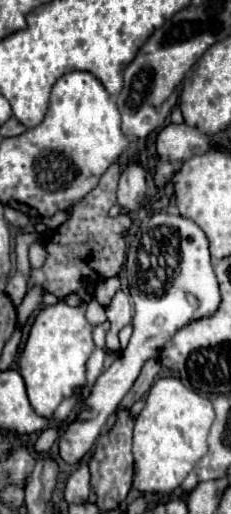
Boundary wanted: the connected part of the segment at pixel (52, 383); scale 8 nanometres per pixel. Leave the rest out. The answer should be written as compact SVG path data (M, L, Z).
M57 302L55 306L45 306L37 314L19 356L19 374L25 380L29 402L39 416L53 416L53 410L63 398L71 396L75 388L85 382L85 362L95 350L91 330L93 326L87 322L83 306L71 308L65 302Z

